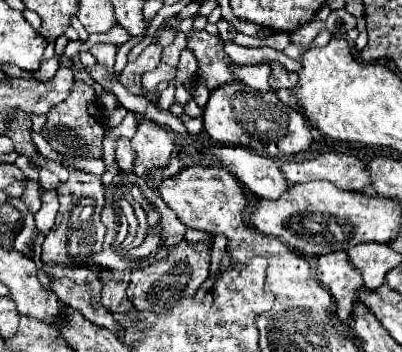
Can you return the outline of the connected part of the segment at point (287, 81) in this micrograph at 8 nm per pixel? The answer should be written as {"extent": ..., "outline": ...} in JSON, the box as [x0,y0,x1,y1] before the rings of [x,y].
{"extent":[271,63,297,89],"outline":[[[271,63],[271,87],[273,89],[283,89],[283,87],[293,87],[297,83],[297,75],[289,73],[283,65],[279,63]]]}

